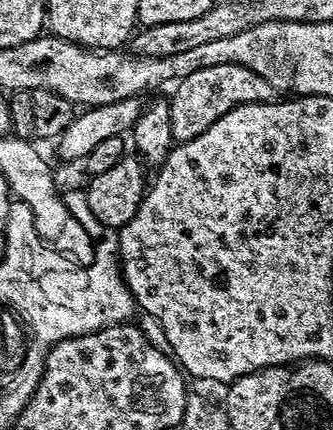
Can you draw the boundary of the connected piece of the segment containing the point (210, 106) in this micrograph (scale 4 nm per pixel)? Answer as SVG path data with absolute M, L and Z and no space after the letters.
M221 63L220 65L208 65L208 69L196 69L188 78L181 80L173 88L174 95L169 96L170 100L170 124L172 125L172 137L175 144L187 143L204 129L208 129L224 113L236 109L245 103L269 103L275 98L276 92L264 77L252 73L244 65L235 63Z

